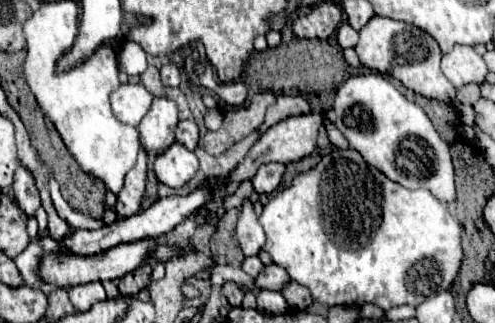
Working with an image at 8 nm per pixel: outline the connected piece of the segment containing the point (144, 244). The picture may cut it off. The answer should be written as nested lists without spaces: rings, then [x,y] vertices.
[[[139,239],[135,243],[123,243],[119,247],[113,247],[105,253],[93,255],[93,257],[79,257],[79,255],[61,255],[61,253],[49,253],[41,261],[41,279],[49,283],[57,283],[59,287],[73,287],[83,285],[91,281],[107,281],[107,279],[121,279],[123,275],[131,273],[139,265],[143,265],[149,259],[149,253],[157,249],[157,239]]]

